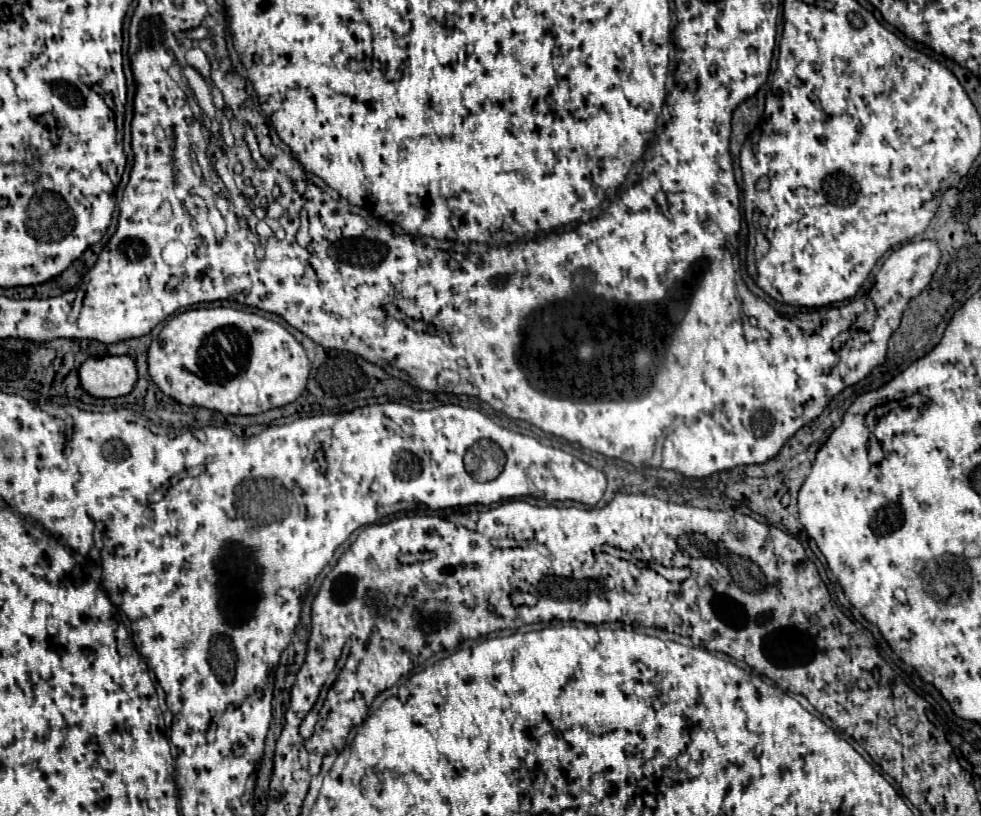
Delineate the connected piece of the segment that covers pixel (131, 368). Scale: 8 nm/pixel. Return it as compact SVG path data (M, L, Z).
M90 357L80 367L80 385L92 397L128 395L138 379L136 365L130 357Z

